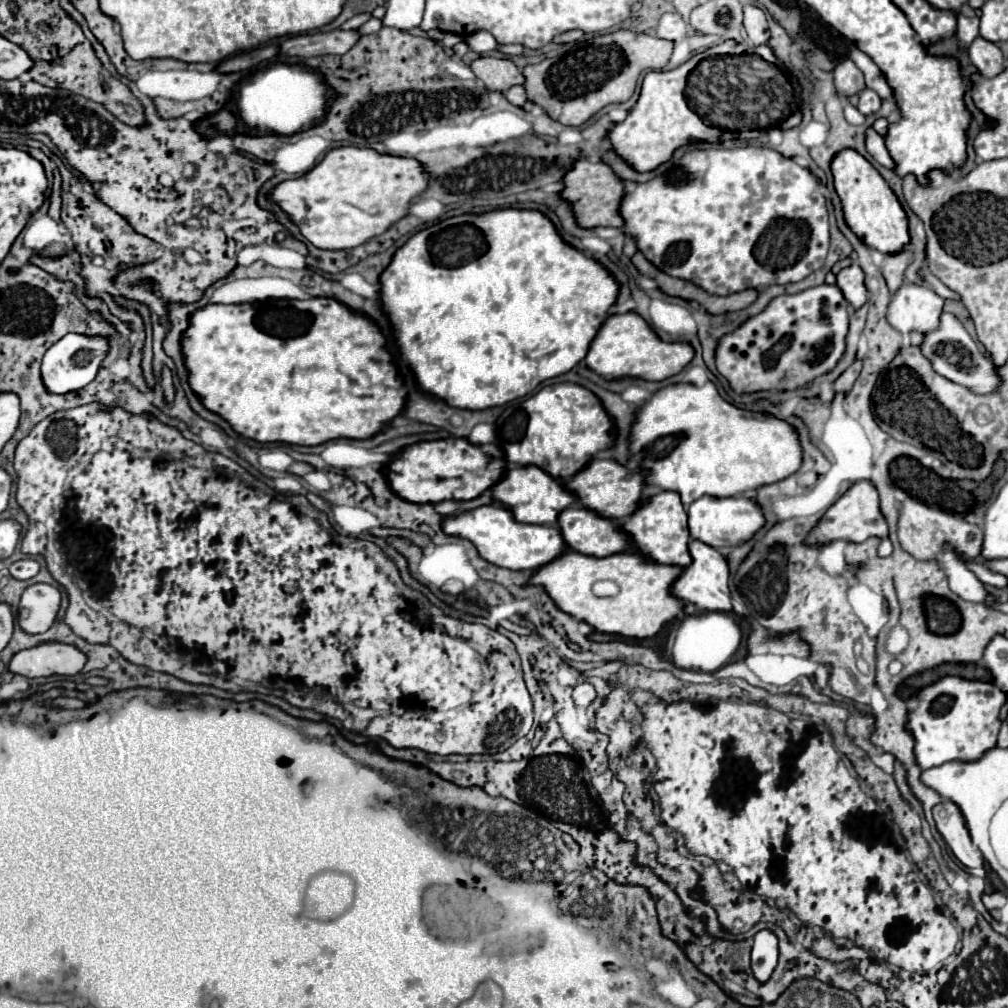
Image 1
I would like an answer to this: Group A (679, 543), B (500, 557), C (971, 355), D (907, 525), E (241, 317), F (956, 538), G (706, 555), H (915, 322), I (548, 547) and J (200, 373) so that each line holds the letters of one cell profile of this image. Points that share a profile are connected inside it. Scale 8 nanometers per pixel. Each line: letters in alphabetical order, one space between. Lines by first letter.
A
B I
C
D F
E J
G
H

